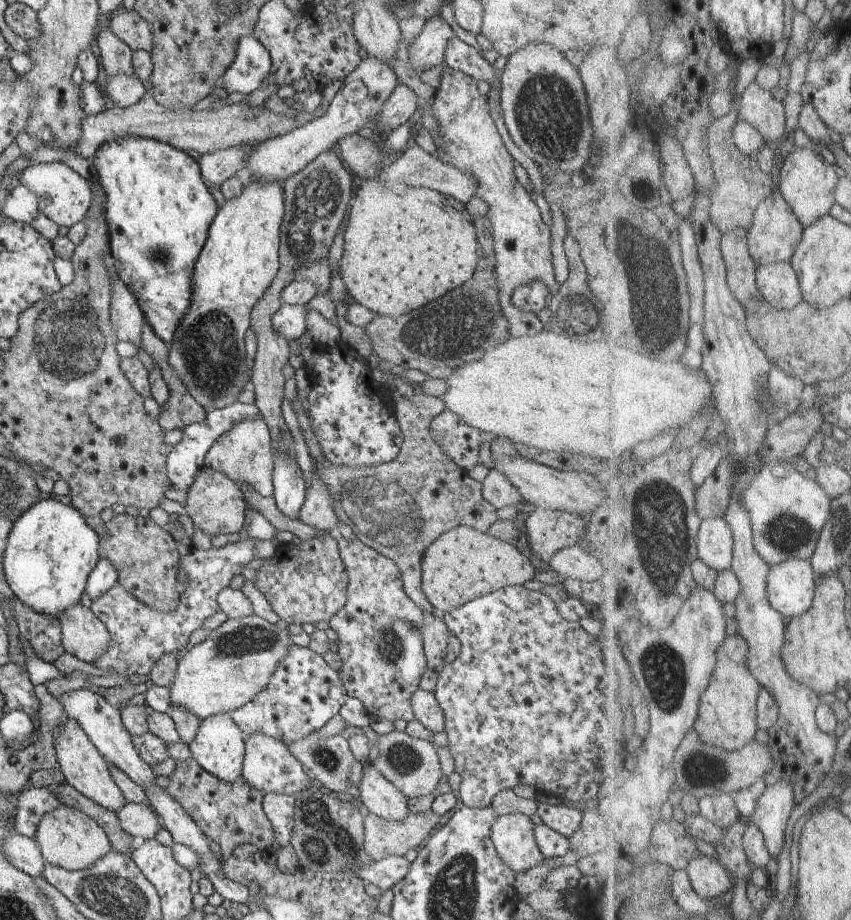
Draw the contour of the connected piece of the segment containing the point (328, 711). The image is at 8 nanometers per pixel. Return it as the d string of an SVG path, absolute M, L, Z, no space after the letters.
M294 645L273 672L268 686L230 716L244 736L262 733L288 744L321 730L331 719L335 721L348 697L339 672L332 669L324 658L310 647Z

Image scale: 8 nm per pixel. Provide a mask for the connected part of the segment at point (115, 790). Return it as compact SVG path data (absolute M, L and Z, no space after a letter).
M64 716L62 721L64 724L62 724L60 732L56 734L54 744L61 772L65 778L64 783L73 786L78 792L86 795L96 804L117 813L128 802L123 792L114 782L106 760L104 760L96 746L92 744L84 729L74 719Z

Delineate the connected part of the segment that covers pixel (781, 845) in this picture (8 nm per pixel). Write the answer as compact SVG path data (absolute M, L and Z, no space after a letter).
M789 782L771 786L760 801L758 812L749 820L760 825L767 838L768 848L780 858L786 848L786 830L794 814L797 796Z

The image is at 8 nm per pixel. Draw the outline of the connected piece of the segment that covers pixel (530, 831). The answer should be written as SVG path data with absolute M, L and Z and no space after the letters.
M523 812L501 814L492 823L492 842L514 875L538 866L544 860L535 839L534 827L532 819Z

